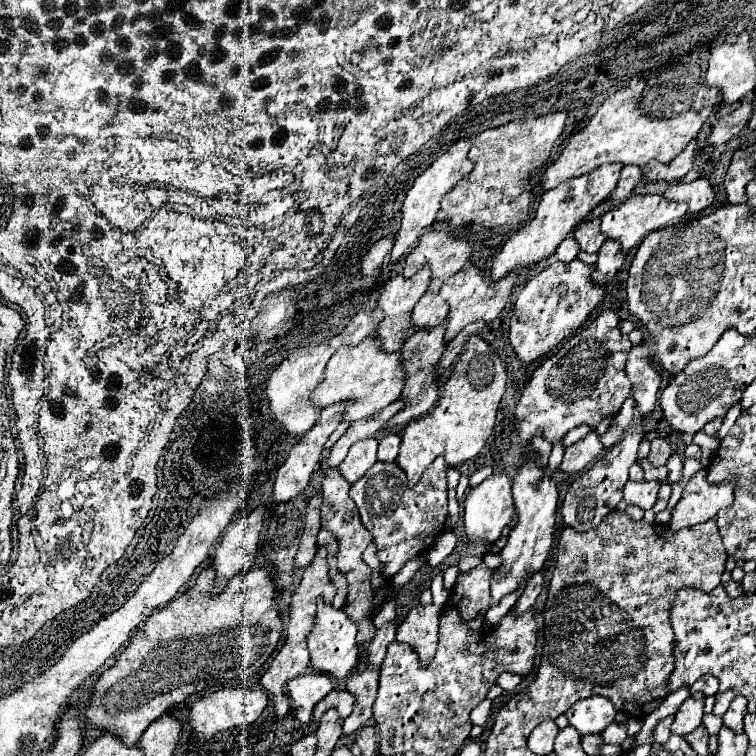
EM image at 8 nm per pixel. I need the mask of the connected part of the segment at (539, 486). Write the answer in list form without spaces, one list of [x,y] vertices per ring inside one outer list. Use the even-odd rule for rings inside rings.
[[[527,460],[519,470],[513,480],[513,498],[515,498],[515,508],[519,522],[515,524],[513,532],[507,538],[505,548],[499,552],[503,558],[503,566],[497,568],[493,576],[493,588],[491,588],[491,598],[493,604],[501,600],[501,596],[515,592],[527,572],[537,572],[543,568],[547,554],[553,546],[555,538],[555,522],[557,522],[557,500],[559,500],[559,490],[555,480],[551,478],[549,468],[541,468],[535,460]]]

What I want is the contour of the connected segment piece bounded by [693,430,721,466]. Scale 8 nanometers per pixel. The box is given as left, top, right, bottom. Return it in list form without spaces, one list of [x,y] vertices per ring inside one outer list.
[[[703,430],[693,436],[693,442],[695,442],[695,444],[701,448],[701,452],[703,452],[703,456],[701,456],[703,466],[707,466],[707,464],[711,462],[711,458],[717,454],[717,450],[719,450],[719,446],[721,446],[721,440],[719,440],[717,436],[707,436]]]

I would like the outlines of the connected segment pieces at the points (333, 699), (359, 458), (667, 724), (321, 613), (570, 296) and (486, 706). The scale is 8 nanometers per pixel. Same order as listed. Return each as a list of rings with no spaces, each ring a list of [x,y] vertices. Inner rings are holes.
[[[347,690],[343,692],[331,692],[329,694],[329,700],[325,700],[325,708],[335,708],[343,718],[347,718],[353,710],[353,704],[355,704],[355,696]]]
[[[361,440],[349,448],[347,458],[341,462],[339,470],[347,482],[357,482],[373,464],[377,462],[377,440]]]
[[[669,716],[669,718],[665,718],[665,720],[661,720],[657,726],[655,726],[655,730],[653,730],[653,742],[657,742],[657,744],[665,744],[667,742],[667,738],[671,736],[671,724],[673,724],[673,718]]]
[[[319,602],[315,626],[307,638],[307,646],[311,652],[311,666],[333,678],[345,678],[359,664],[359,644],[355,640],[357,632],[359,626],[345,614],[343,608],[333,608],[331,604]]]
[[[557,260],[521,290],[509,330],[511,346],[521,362],[531,364],[553,352],[557,344],[575,334],[589,314],[603,302],[605,288],[591,280],[591,272],[593,266],[583,264],[581,260],[573,260],[569,264]]]
[[[487,698],[487,700],[483,700],[483,702],[471,712],[471,722],[483,726],[483,724],[487,722],[487,718],[489,718],[489,712],[491,712],[491,700]]]

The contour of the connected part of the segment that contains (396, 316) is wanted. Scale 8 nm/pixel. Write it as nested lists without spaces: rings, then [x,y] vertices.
[[[423,266],[411,278],[397,276],[389,280],[383,290],[379,304],[385,304],[385,320],[377,328],[377,336],[381,336],[385,344],[385,352],[399,352],[409,338],[411,312],[417,300],[427,292],[431,280],[429,266]]]

